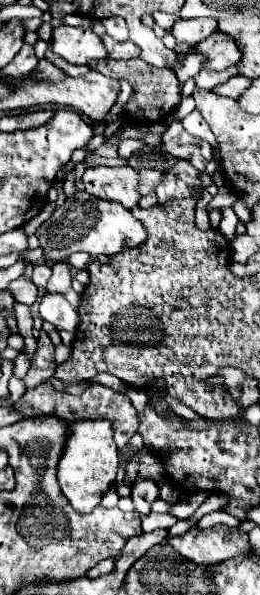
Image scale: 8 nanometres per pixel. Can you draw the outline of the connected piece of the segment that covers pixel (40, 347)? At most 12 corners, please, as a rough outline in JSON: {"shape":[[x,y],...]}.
{"shape":[[41,331],[23,381],[35,389],[55,373],[55,345]]}

